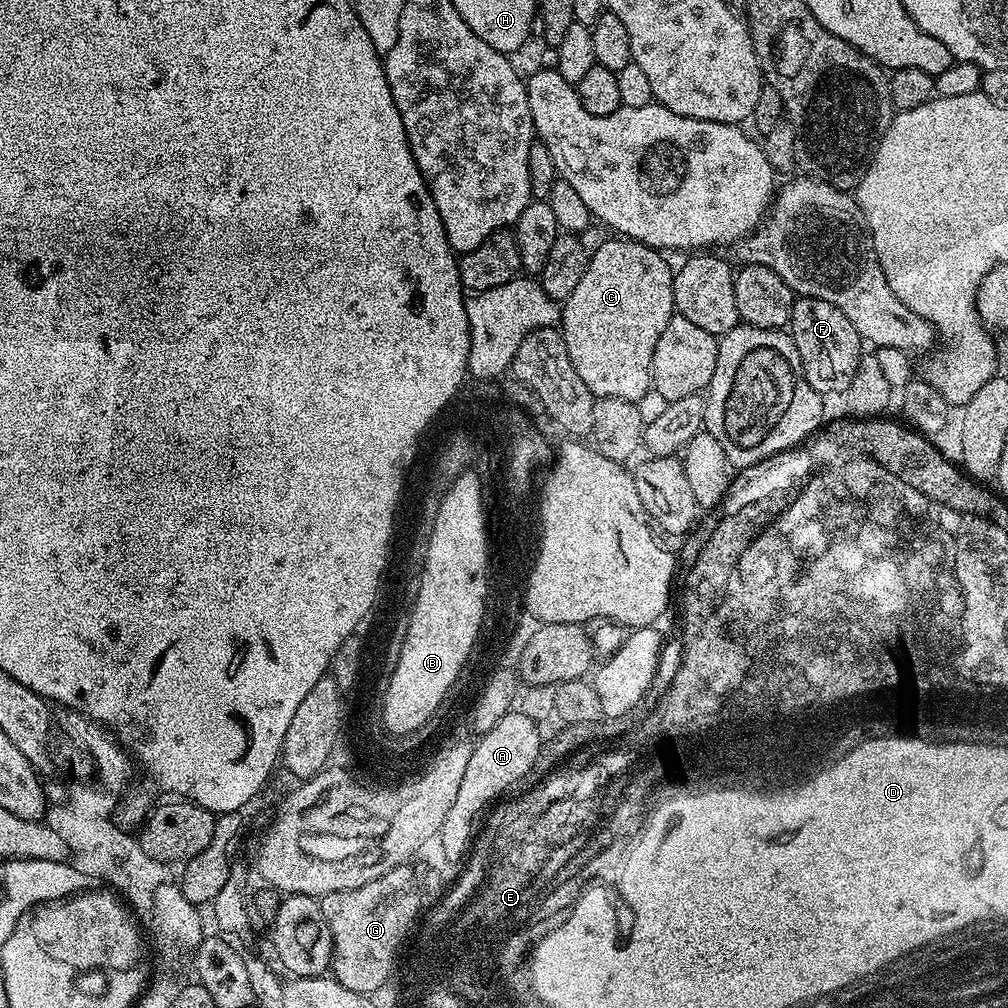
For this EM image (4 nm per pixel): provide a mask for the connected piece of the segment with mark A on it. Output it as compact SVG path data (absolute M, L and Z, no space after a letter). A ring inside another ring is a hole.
M513 710L498 718L498 723L490 726L490 730L483 732L473 743L470 762L466 762L466 774L458 785L458 795L454 797L452 812L449 812L448 823L444 829L443 837L448 856L453 859L458 856L467 857L474 840L474 829L485 809L493 802L499 801L509 790L515 789L519 780L529 779L535 759L540 753L540 728L541 725L537 721L526 718L526 714L518 710Z

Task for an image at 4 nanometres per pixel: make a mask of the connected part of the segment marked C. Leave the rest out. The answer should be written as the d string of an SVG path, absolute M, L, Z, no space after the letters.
M627 238L612 239L616 240L604 240L596 249L591 249L582 282L574 286L574 294L562 301L558 331L566 342L566 354L570 354L574 370L578 370L578 378L586 382L593 397L626 398L638 402L653 391L654 346L658 346L658 338L662 338L662 330L666 330L666 322L670 322L674 314L674 268L660 257L663 255L655 248Z

